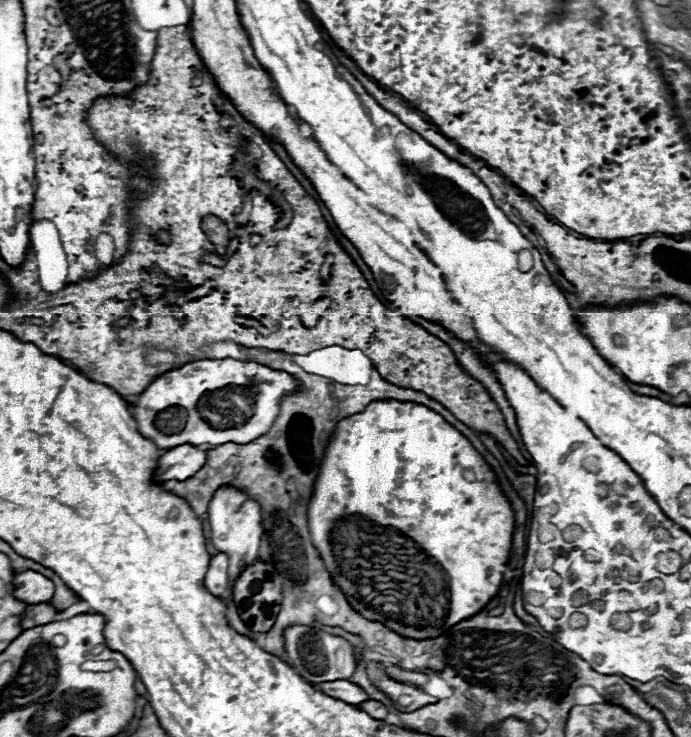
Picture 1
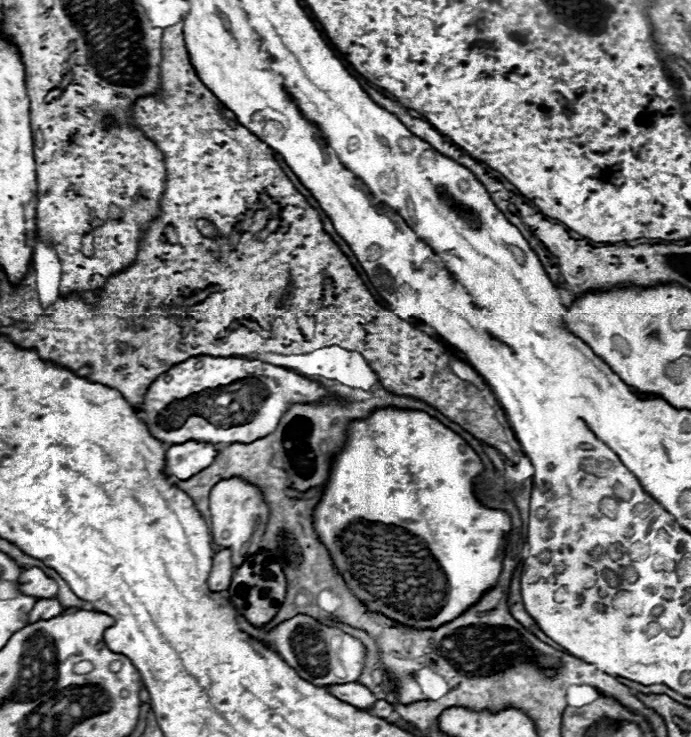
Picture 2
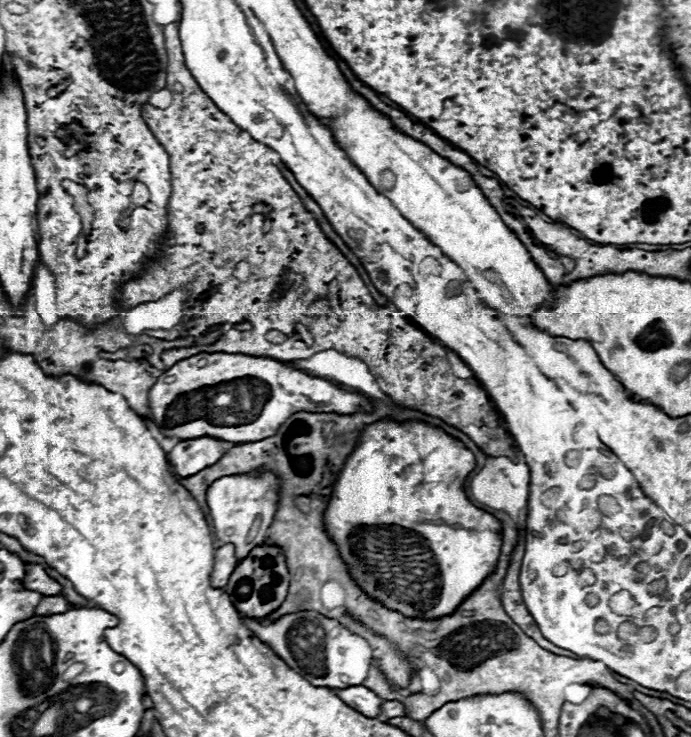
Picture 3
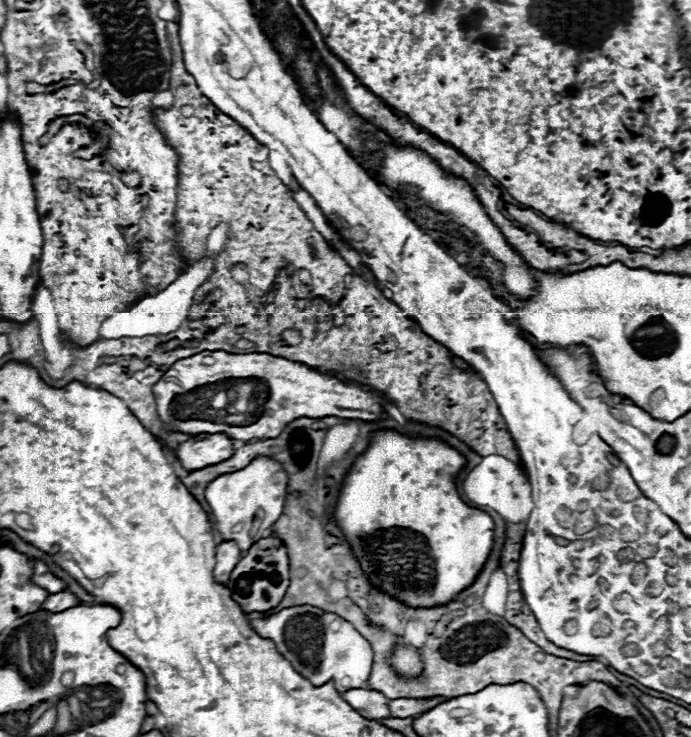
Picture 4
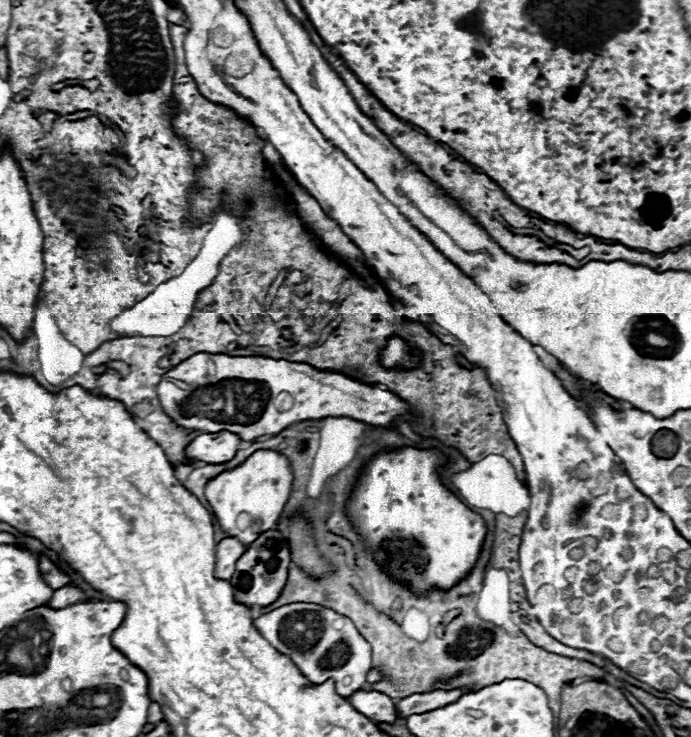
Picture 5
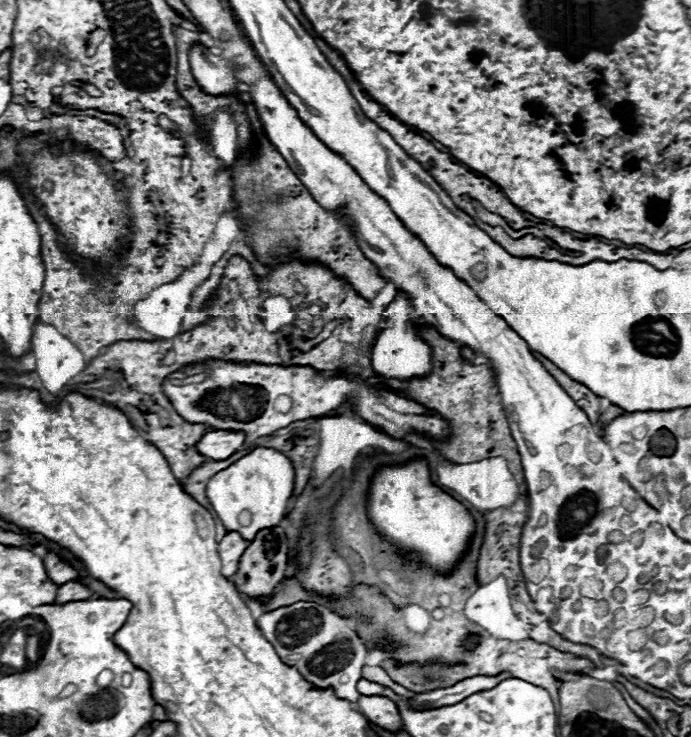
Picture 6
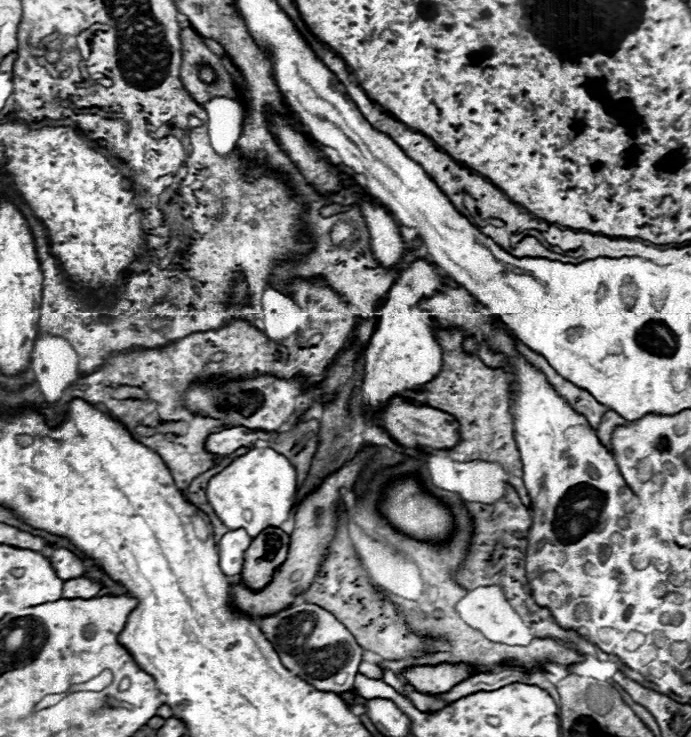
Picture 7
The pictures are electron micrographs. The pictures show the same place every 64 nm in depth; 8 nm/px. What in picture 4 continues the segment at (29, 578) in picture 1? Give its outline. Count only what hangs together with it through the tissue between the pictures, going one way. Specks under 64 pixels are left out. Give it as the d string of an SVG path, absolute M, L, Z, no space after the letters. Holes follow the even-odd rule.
M36 562L34 564L34 576L32 576L32 582L44 590L48 590L50 594L56 594L56 592L62 592L64 590L64 584L48 572L48 566L44 562Z

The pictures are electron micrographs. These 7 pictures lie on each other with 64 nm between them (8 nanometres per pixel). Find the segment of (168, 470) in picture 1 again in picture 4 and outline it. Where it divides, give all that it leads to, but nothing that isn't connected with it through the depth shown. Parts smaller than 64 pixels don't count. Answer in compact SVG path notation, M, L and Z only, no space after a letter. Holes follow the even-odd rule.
M224 434L212 436L194 436L176 446L176 458L186 472L194 472L222 460L228 460L234 454L234 442Z

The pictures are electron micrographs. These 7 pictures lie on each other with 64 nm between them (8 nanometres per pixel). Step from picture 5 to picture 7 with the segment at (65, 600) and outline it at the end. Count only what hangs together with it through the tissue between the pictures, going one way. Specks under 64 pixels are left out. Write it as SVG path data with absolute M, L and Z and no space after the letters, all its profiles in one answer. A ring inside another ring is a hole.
M72 578L72 580L66 580L64 586L62 586L62 598L92 598L96 596L100 590L98 582L94 580L88 580L88 578Z

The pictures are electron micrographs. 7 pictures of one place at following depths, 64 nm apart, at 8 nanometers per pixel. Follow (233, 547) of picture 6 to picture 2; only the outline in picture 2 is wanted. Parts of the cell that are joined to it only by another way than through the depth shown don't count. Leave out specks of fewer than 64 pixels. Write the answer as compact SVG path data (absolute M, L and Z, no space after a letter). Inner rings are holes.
M230 550L216 552L212 560L212 570L208 574L208 588L212 592L224 592L232 582L232 574L234 574L232 552Z

